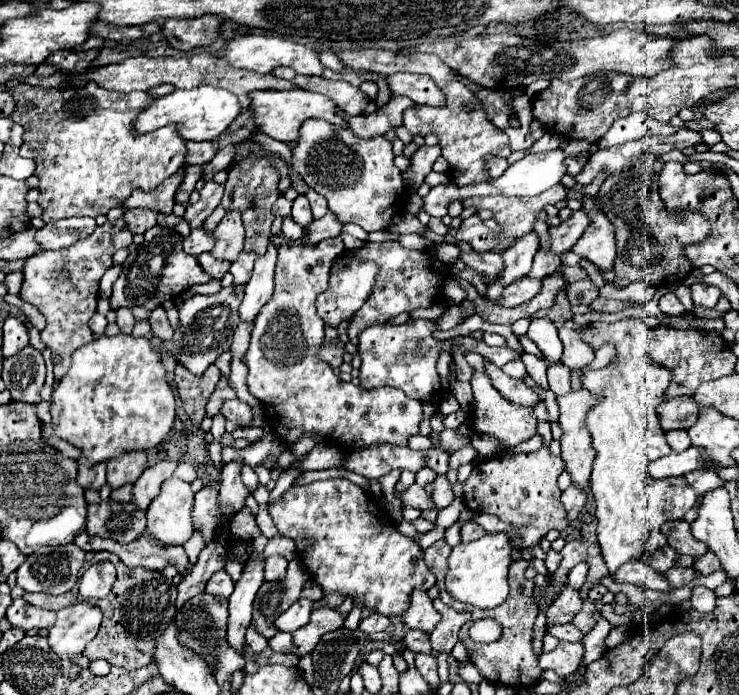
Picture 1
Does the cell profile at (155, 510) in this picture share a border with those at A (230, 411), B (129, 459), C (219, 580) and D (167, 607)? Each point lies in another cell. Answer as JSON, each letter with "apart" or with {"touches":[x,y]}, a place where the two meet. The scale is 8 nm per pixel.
{"A":"apart","B":"apart","C":"apart","D":"apart"}

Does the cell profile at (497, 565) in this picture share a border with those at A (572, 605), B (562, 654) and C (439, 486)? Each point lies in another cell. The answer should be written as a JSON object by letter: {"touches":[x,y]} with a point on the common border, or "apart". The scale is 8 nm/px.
{"A":"apart","B":"apart","C":"apart"}

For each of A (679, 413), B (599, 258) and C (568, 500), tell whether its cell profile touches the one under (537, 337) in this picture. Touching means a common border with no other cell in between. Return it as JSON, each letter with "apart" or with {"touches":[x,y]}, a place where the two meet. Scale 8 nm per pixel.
{"A":"apart","B":"apart","C":"apart"}

